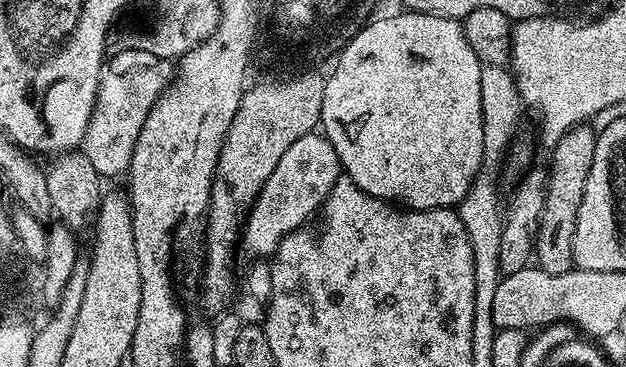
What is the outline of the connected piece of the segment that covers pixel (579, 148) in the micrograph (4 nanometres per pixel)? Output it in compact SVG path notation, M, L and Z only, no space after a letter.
M584 123L572 127L557 144L550 146L551 165L546 166L545 207L541 207L541 219L535 232L533 254L534 264L549 275L561 275L576 268L573 231L577 231L577 211L581 211L581 195L585 195L585 179L589 179L589 167L593 167L596 136L590 124Z

